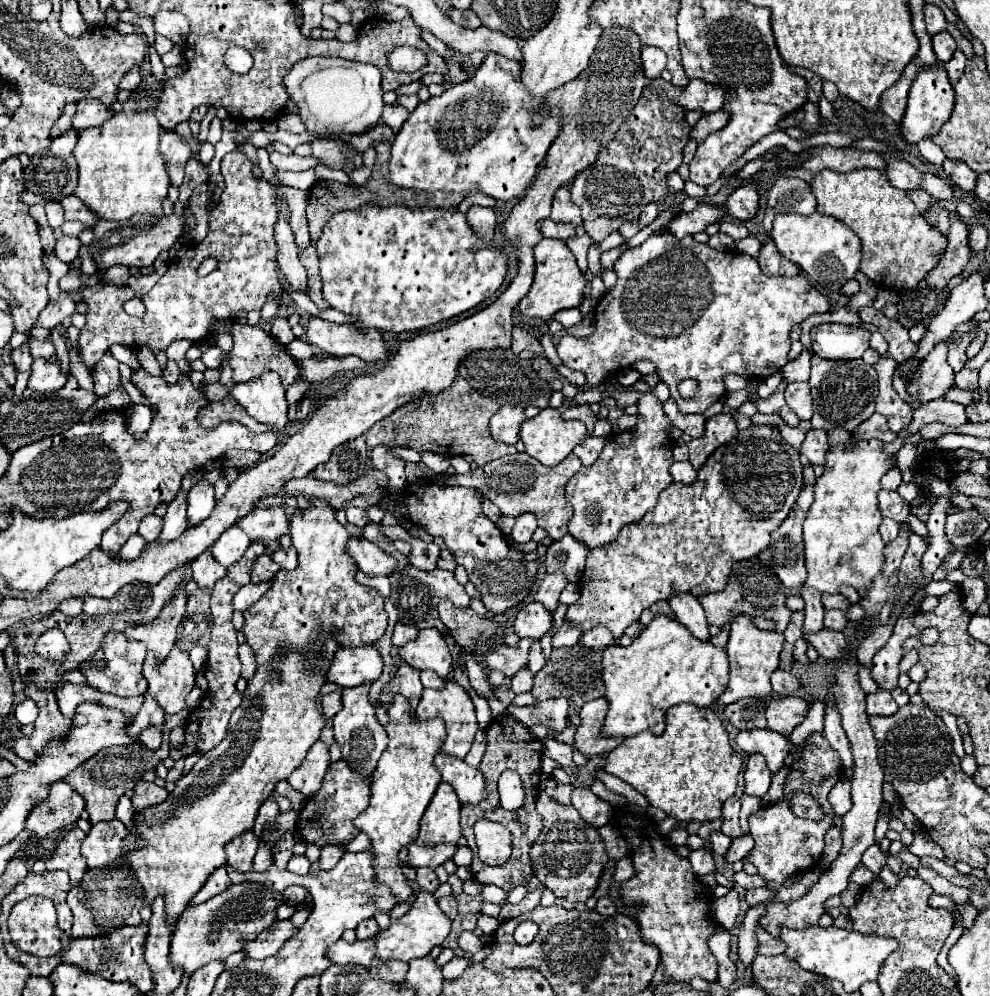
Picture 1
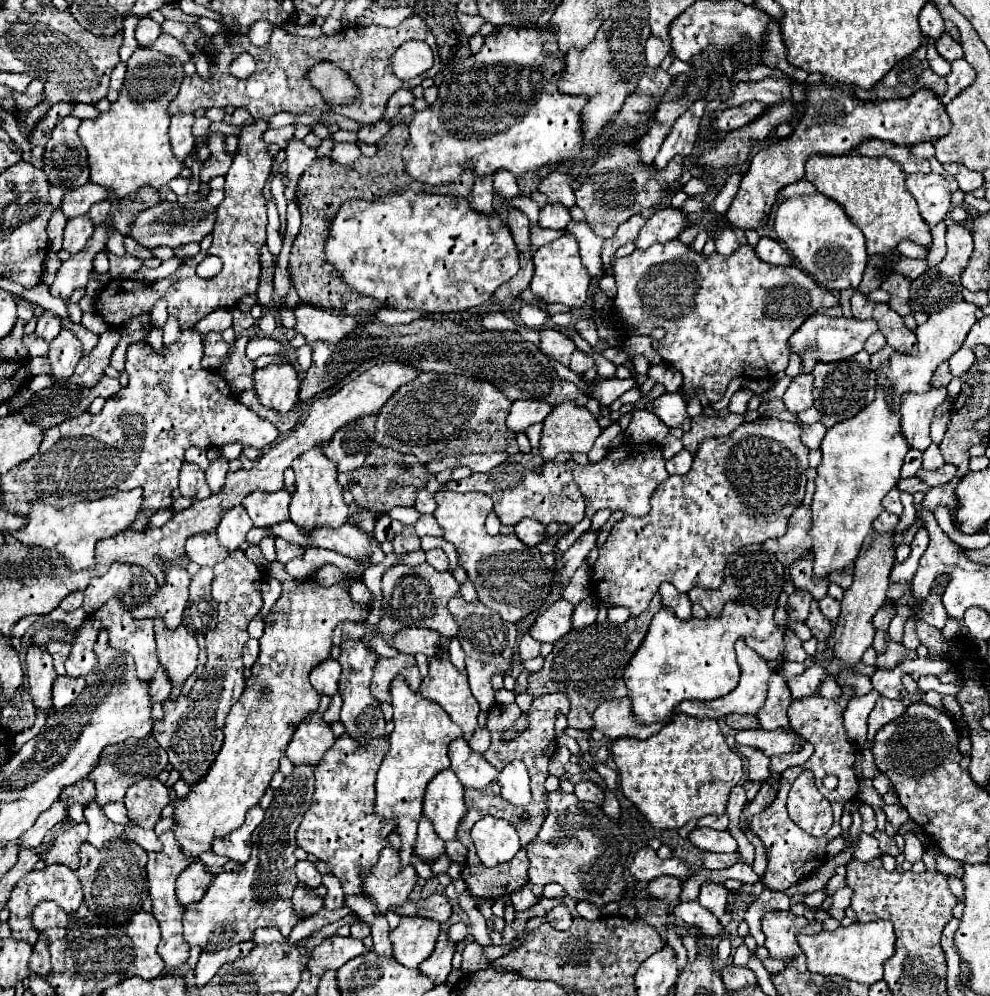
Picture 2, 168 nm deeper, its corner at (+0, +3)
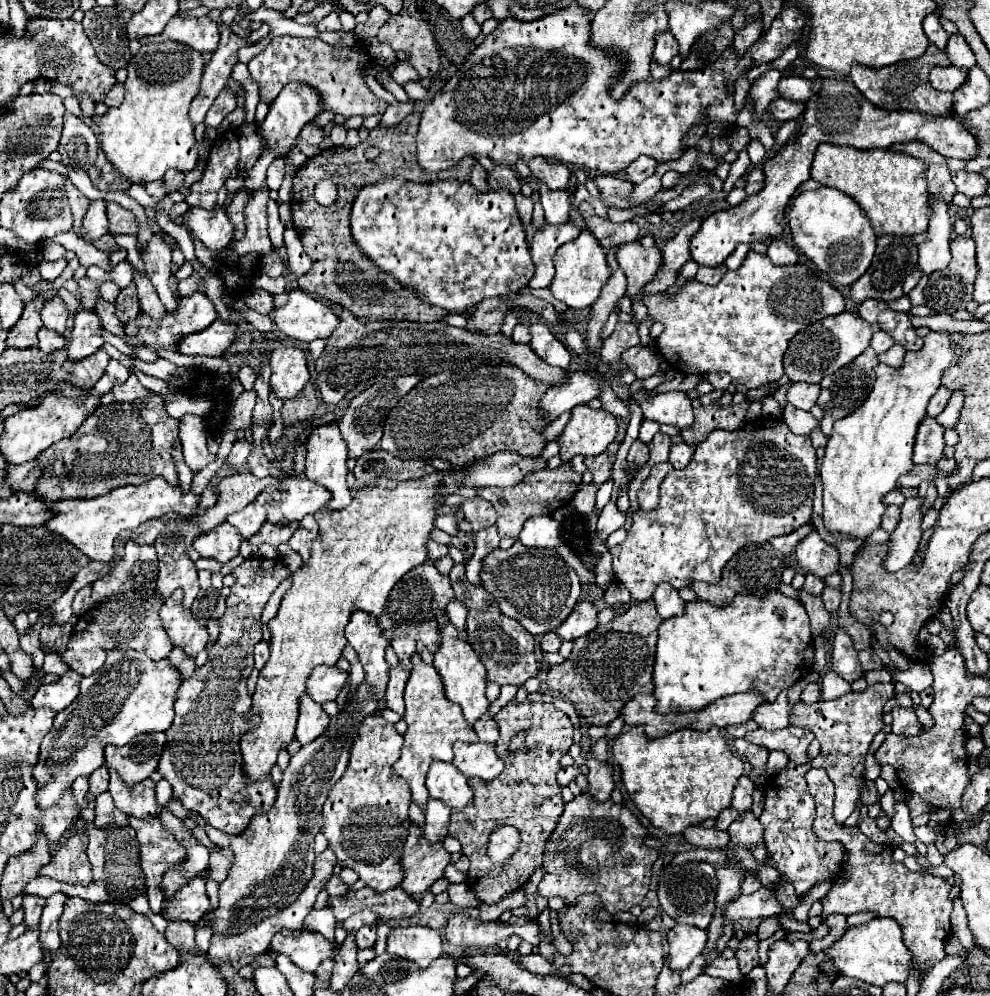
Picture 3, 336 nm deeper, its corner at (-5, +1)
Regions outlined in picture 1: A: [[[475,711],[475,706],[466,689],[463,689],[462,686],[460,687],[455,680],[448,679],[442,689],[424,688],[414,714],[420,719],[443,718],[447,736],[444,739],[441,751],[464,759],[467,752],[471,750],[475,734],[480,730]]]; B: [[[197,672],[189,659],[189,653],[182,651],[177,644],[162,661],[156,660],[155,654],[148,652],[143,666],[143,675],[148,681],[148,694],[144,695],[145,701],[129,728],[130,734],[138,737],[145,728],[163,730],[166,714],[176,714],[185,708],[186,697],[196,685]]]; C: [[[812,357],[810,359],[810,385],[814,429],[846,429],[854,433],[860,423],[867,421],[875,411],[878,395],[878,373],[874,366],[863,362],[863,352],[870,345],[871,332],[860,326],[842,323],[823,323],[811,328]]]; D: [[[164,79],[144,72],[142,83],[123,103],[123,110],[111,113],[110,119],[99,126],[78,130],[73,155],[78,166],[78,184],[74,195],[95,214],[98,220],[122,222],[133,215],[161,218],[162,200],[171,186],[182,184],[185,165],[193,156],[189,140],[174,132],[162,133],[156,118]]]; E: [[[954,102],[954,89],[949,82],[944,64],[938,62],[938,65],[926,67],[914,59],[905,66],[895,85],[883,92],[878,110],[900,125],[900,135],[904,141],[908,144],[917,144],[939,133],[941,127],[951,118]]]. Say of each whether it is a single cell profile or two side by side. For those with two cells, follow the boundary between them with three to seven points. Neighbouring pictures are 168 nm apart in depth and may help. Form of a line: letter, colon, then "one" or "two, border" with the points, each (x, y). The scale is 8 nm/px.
A: one
B: two, border (148, 694), (158, 703), (165, 714)
C: two, border (812, 354), (814, 353), (822, 358), (831, 360), (861, 358)
D: two, border (163, 135), (159, 138), (158, 148), (163, 158), (170, 184)
E: two, border (922, 66), (910, 84), (907, 102), (899, 124)

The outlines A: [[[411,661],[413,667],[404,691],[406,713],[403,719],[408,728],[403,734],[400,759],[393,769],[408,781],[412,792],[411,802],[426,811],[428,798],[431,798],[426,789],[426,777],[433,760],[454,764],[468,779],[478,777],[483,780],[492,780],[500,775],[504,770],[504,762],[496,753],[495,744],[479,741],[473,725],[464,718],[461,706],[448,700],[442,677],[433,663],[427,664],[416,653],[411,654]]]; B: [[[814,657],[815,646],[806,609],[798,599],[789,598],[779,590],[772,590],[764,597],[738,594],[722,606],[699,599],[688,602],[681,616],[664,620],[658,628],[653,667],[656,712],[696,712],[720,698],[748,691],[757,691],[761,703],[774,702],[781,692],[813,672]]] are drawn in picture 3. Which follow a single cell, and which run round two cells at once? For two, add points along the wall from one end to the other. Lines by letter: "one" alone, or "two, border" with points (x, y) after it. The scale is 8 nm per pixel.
A: two, border (478, 741), (458, 740), (452, 746), (451, 762)
B: one

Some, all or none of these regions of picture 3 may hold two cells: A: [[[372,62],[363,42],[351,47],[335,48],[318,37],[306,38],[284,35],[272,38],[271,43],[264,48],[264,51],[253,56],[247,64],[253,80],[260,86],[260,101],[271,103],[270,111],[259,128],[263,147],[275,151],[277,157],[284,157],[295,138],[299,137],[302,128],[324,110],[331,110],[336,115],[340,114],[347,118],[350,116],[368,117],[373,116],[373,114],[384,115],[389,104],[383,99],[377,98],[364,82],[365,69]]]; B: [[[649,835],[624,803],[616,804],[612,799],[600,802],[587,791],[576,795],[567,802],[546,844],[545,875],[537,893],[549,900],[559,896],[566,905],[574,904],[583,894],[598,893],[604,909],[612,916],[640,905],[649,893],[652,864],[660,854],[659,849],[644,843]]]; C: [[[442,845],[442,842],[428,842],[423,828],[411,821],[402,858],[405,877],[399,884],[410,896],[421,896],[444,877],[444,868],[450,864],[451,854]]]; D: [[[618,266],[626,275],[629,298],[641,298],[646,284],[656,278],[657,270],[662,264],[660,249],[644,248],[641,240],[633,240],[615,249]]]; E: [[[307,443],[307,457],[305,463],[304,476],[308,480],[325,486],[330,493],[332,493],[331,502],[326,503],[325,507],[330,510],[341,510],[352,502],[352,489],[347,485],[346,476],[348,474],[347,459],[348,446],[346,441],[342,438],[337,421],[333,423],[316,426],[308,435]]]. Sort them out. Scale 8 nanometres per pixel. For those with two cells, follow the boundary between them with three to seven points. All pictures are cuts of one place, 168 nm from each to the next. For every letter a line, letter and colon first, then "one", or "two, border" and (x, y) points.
A: two, border (270, 102), (274, 101), (279, 92), (292, 80), (311, 85), (318, 92), (325, 109)
B: one
C: one
D: one
E: one

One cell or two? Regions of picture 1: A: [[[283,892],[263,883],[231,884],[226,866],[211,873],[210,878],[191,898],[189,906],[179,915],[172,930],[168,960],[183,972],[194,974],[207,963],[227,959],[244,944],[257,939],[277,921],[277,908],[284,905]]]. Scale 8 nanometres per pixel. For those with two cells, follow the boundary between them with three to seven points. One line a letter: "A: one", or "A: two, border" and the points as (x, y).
A: two, border (232, 884), (203, 902), (190, 904)

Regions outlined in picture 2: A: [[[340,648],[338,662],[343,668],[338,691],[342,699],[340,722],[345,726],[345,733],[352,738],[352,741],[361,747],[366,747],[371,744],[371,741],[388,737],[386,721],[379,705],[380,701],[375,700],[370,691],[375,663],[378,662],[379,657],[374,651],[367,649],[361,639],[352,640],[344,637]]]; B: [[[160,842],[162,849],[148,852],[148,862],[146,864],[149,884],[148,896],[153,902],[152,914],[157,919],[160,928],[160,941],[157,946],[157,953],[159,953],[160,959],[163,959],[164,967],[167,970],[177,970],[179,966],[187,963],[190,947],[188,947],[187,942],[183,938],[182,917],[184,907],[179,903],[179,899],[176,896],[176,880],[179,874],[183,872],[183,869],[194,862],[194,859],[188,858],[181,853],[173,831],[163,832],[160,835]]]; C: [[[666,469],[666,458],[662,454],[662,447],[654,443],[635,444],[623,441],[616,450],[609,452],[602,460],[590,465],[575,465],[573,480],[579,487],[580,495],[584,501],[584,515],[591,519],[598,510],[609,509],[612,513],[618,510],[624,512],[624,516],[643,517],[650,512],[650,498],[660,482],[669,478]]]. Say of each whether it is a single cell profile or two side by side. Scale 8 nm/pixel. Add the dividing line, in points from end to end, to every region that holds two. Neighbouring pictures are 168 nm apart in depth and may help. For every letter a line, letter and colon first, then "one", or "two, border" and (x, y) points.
A: one
B: one
C: one

